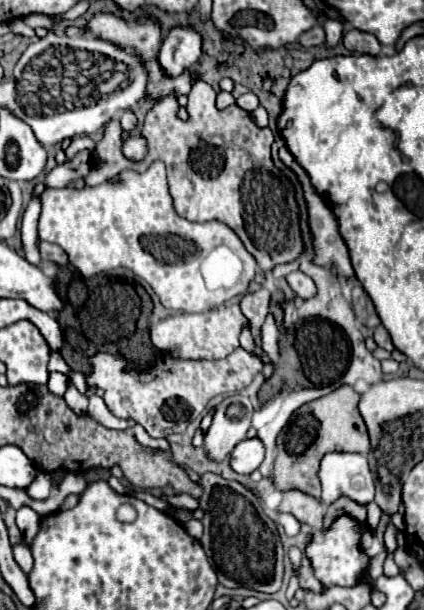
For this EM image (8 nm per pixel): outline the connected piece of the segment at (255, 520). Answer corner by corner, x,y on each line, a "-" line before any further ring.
205,473
201,477
199,485
203,487
199,507
205,509
205,517
203,517
205,533
201,537
201,545
209,557
209,563
213,565
213,569
219,577
219,583
225,587
243,587
245,585
245,587
251,587
255,591
265,591
265,593
277,591
281,585
281,577
283,577
283,553
285,551
279,541
275,523
265,515
257,497
251,491
247,491
245,487
241,487
239,483
227,481
215,473

